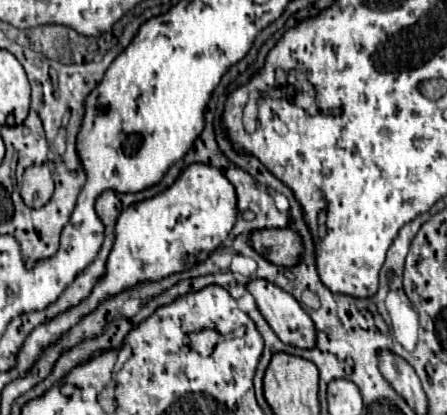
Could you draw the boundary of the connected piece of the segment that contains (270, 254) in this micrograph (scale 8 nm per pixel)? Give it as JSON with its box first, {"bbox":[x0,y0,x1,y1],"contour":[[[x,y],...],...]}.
{"bbox":[252,228,302,266],"contour":[[[292,228],[280,230],[258,230],[252,234],[252,246],[266,260],[278,266],[294,266],[302,256],[300,234]]]}

